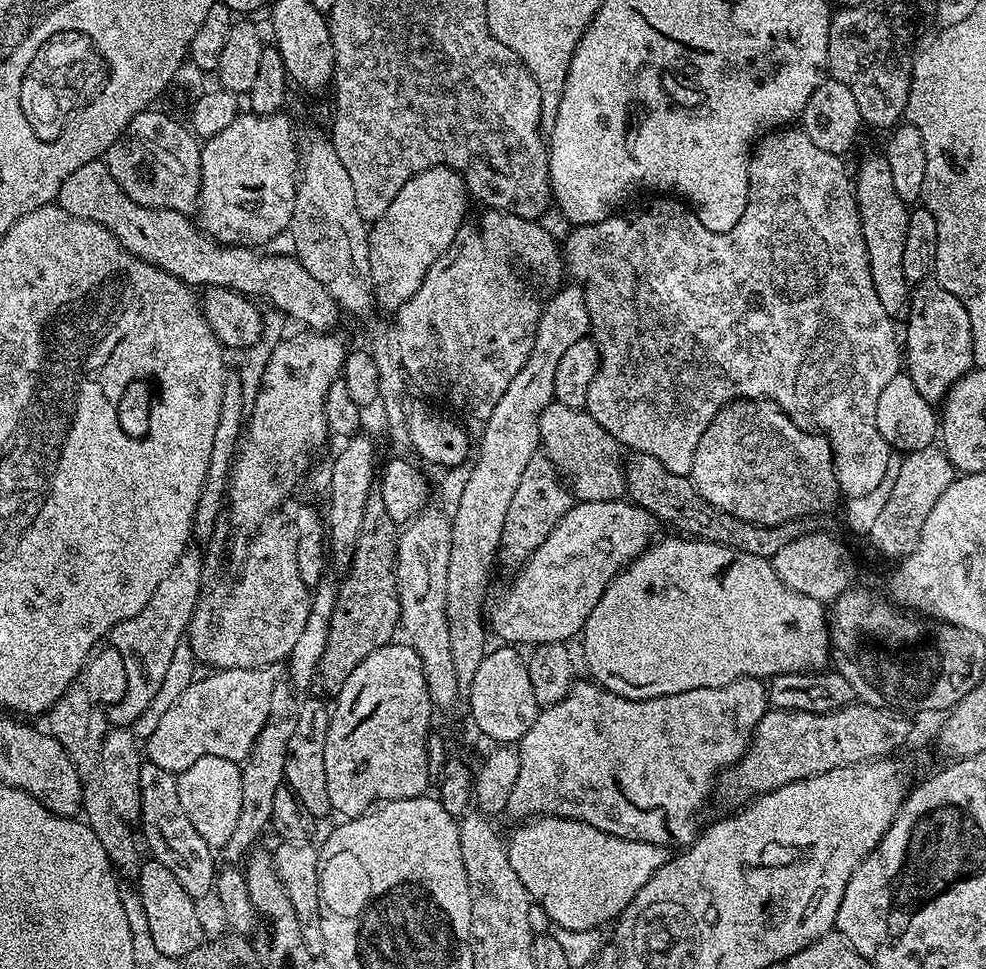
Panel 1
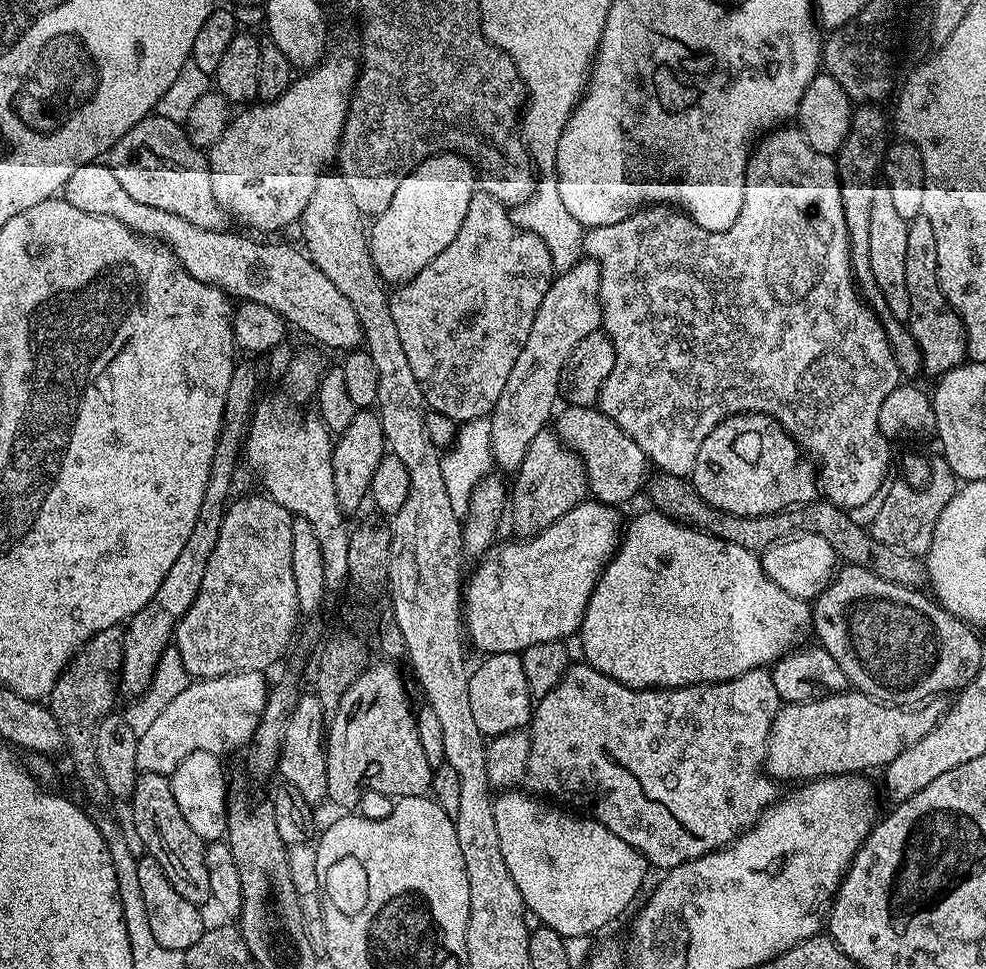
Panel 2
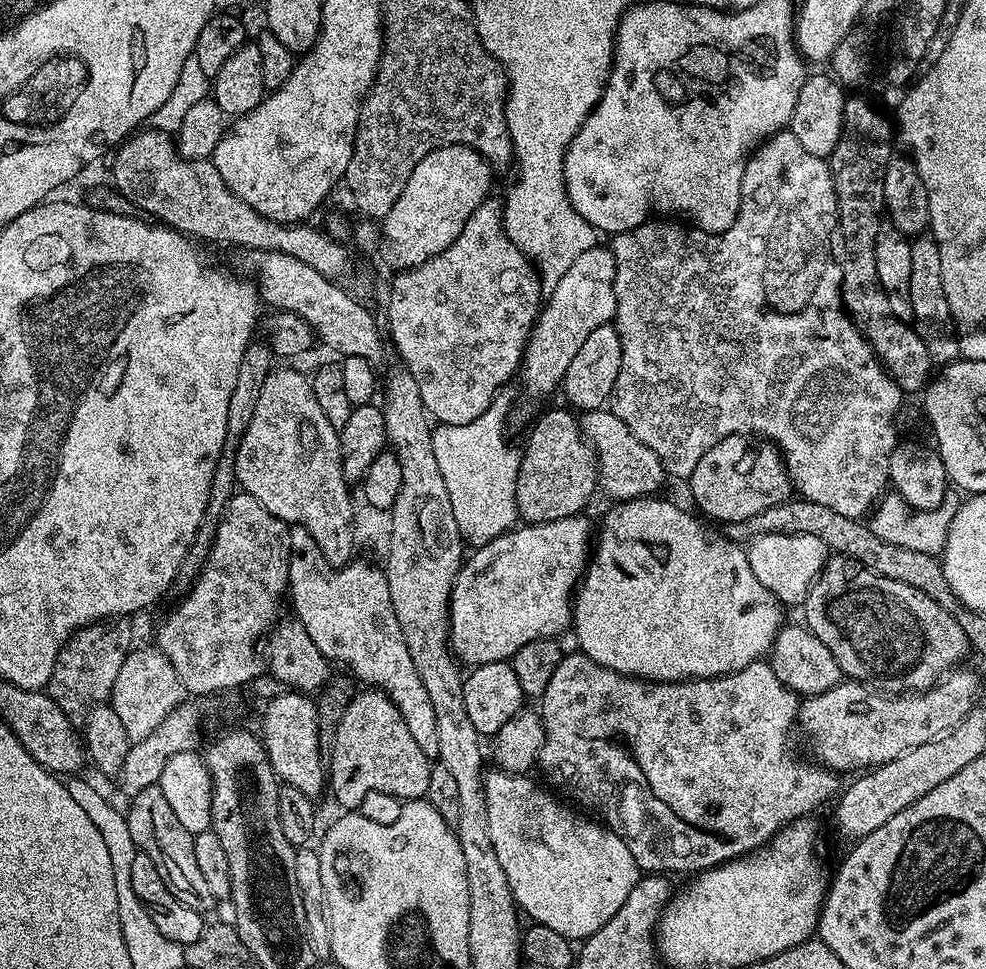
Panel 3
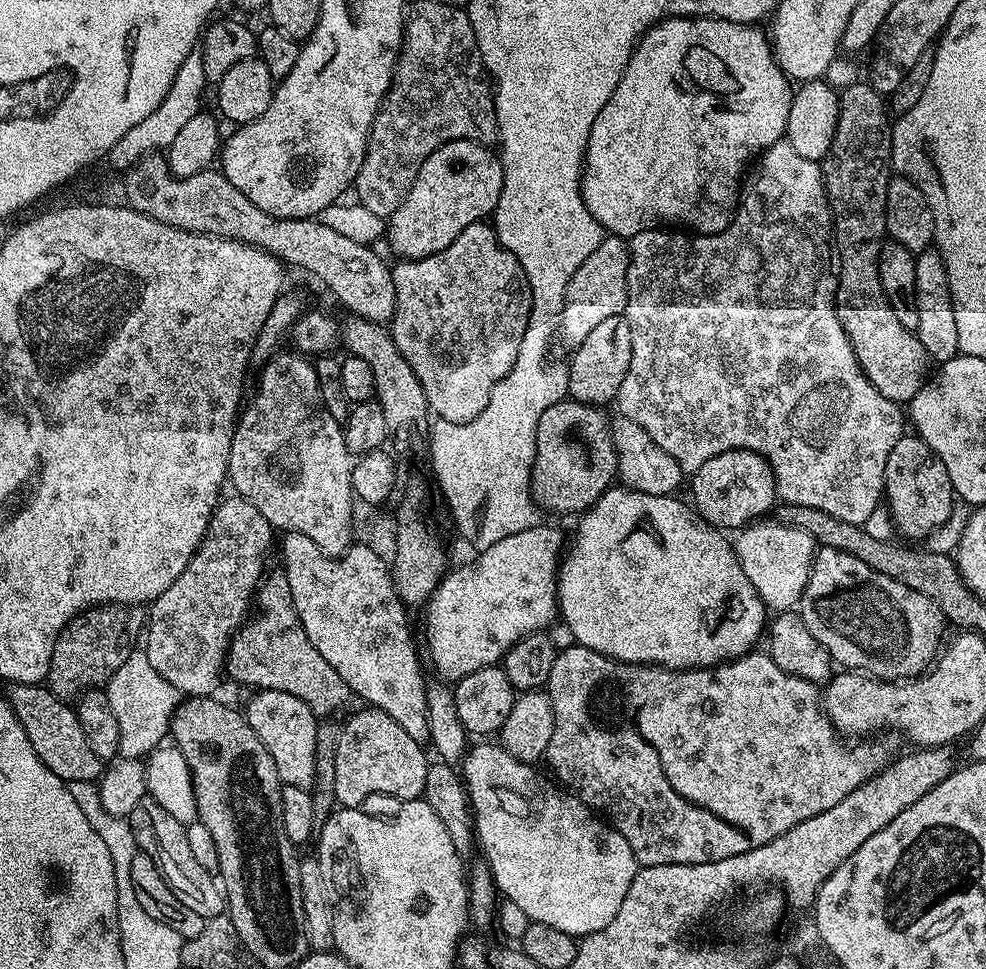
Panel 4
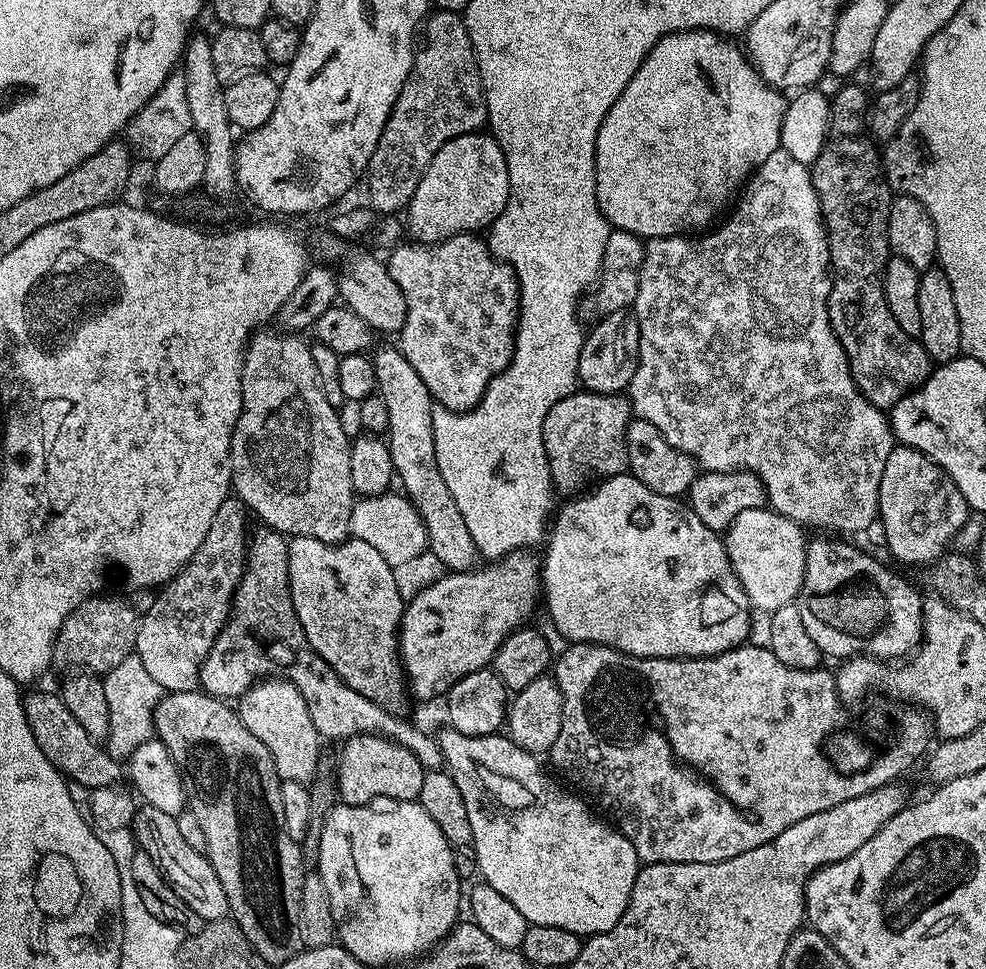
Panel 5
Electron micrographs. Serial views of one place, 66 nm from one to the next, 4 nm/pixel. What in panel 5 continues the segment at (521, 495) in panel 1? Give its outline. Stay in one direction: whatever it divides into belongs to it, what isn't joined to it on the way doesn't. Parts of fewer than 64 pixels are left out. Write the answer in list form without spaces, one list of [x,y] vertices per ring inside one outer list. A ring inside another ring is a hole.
[[[577,390],[554,402],[546,414],[546,422],[542,422],[542,442],[553,489],[557,493],[576,494],[587,480],[625,475],[629,471],[628,422],[633,416],[632,405],[624,394],[607,396]]]

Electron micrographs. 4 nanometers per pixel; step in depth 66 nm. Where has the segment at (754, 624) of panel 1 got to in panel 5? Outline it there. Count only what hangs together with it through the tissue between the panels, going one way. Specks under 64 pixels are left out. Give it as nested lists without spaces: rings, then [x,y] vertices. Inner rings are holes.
[[[634,475],[609,476],[601,479],[596,486],[593,492],[585,491],[569,499],[572,501],[562,505],[560,513],[558,513],[558,508],[546,536],[548,549],[545,550],[544,556],[542,555],[542,600],[543,603],[544,600],[548,603],[546,615],[553,620],[565,638],[569,642],[581,644],[605,644],[607,648],[617,648],[619,652],[625,652],[631,656],[679,658],[680,660],[717,656],[732,648],[741,647],[747,641],[744,639],[747,638],[748,631],[752,628],[753,613],[750,611],[748,595],[742,590],[730,566],[730,558],[724,549],[721,533],[710,530],[710,526],[706,526],[706,522],[702,522],[698,514],[694,514],[694,510],[683,499],[658,494],[642,482],[638,482],[638,478]]]

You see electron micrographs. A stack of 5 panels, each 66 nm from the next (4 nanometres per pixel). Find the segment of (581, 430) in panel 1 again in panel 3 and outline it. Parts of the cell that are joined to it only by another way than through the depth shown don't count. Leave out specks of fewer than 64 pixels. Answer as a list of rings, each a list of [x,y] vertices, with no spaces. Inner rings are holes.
[[[607,407],[596,409],[595,412],[585,412],[579,417],[580,429],[588,437],[589,444],[596,449],[600,461],[598,473],[598,484],[612,502],[623,502],[626,500],[638,500],[641,496],[651,496],[659,493],[659,488],[666,481],[664,463],[646,446],[646,442],[638,442],[622,422]]]

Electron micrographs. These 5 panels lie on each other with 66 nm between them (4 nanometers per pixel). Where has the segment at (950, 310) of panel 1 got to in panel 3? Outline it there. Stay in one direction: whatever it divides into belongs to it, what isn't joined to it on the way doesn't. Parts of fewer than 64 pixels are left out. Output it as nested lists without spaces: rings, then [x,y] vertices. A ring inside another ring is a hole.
[[[930,234],[915,237],[910,246],[910,306],[914,306],[911,323],[918,338],[926,342],[933,365],[943,366],[957,359],[960,342],[950,314],[950,302],[946,302],[946,290],[942,290],[942,254],[938,254],[938,242]]]

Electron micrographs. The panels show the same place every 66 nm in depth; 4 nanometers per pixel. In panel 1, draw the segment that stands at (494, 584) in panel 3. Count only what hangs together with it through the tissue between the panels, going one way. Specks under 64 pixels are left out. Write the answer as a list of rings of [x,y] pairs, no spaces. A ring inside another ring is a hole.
[[[621,498],[610,502],[573,503],[572,509],[564,515],[562,522],[550,530],[550,538],[530,554],[530,558],[521,564],[516,576],[508,584],[508,589],[491,601],[486,612],[486,620],[501,636],[508,646],[535,646],[546,642],[564,643],[572,637],[579,637],[584,631],[584,623],[590,618],[594,606],[598,606],[598,598],[606,590],[606,586],[631,560],[636,560],[648,549],[657,535],[658,521],[645,508]]]

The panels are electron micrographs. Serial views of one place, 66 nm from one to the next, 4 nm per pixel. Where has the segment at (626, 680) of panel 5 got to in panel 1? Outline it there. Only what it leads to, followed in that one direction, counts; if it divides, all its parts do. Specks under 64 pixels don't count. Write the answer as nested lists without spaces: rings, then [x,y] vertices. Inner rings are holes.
[[[744,676],[740,680],[730,682],[725,688],[703,688],[702,690],[686,690],[682,694],[670,694],[659,696],[649,700],[631,700],[622,698],[610,690],[606,690],[595,680],[577,679],[572,689],[562,698],[562,702],[554,702],[554,706],[541,708],[536,716],[534,726],[526,730],[526,734],[518,741],[520,753],[520,765],[518,766],[518,778],[514,781],[514,791],[510,793],[510,802],[506,809],[507,815],[513,816],[513,821],[523,822],[529,818],[538,816],[561,816],[567,820],[581,820],[606,834],[614,834],[618,838],[627,840],[641,840],[651,844],[663,844],[673,846],[687,846],[693,844],[701,831],[700,811],[704,803],[714,792],[718,774],[725,768],[737,764],[744,757],[748,745],[752,743],[752,735],[756,733],[758,722],[762,722],[765,712],[769,711],[768,689],[763,679],[755,676]]]

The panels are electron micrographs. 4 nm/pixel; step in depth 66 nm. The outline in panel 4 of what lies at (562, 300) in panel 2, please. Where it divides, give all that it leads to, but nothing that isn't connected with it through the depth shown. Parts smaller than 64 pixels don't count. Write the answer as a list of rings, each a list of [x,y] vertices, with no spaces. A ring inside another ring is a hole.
[[[605,235],[603,242],[574,270],[570,286],[566,286],[564,305],[558,325],[558,340],[575,350],[601,322],[611,316],[623,316],[628,301],[628,258],[630,244],[623,236]]]

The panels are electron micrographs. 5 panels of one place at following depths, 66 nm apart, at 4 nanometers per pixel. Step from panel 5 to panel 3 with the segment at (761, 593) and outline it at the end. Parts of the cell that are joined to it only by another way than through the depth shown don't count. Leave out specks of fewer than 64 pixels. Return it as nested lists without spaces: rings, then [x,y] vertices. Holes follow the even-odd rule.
[[[762,534],[747,545],[750,570],[758,577],[758,582],[770,590],[785,606],[803,605],[812,588],[812,583],[820,575],[830,555],[828,547],[810,534]]]

